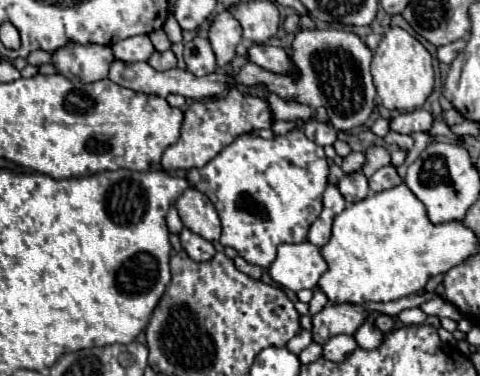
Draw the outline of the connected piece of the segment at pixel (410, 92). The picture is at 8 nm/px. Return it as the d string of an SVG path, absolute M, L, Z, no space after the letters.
M390 28L378 48L374 50L372 58L372 76L376 92L382 100L382 104L388 110L400 110L410 112L416 108L422 108L426 98L430 96L434 88L434 68L432 68L432 56L428 50L406 30L402 28Z

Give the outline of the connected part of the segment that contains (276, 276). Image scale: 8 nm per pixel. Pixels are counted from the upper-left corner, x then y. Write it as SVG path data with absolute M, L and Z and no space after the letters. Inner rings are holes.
M310 242L280 244L276 260L266 268L276 284L292 292L302 288L316 288L316 282L324 270L326 262L320 256L320 248Z

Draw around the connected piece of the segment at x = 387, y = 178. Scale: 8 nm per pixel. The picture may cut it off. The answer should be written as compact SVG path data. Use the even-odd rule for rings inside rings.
M384 166L372 178L368 178L368 184L370 184L372 192L382 192L382 190L390 190L390 188L402 184L402 178L394 166Z

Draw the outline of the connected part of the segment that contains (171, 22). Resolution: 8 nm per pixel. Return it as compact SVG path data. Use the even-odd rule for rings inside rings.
M172 14L168 16L166 22L164 23L163 30L167 34L171 44L176 44L183 40L182 29Z

